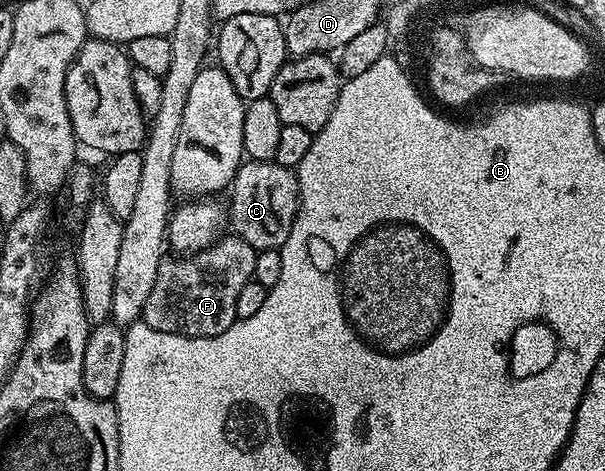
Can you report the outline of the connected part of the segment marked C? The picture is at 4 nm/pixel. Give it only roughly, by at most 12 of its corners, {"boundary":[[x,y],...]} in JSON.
{"boundary":[[246,159],[230,182],[229,228],[281,250],[298,214],[297,172]]}

